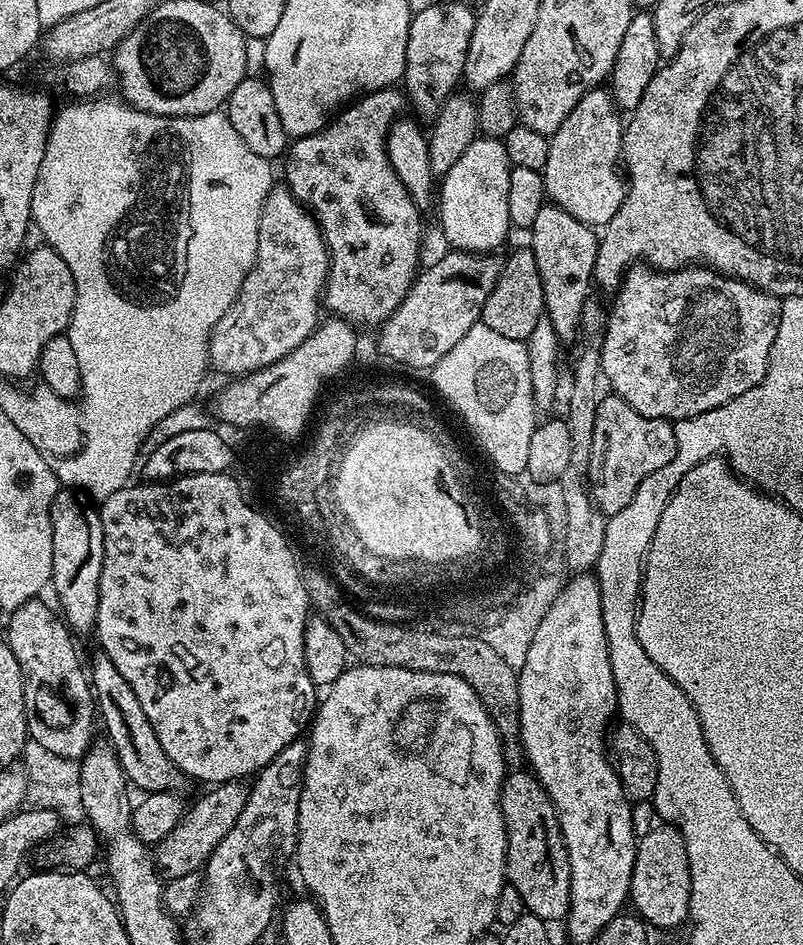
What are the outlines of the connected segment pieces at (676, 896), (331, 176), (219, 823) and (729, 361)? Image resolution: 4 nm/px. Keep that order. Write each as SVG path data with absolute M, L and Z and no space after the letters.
M664 822L639 837L629 899L637 915L647 925L674 928L685 923L688 920L691 881L685 838L677 826Z
M396 88L365 93L329 120L322 130L293 139L282 160L284 176L288 179L285 180L286 186L294 194L294 198L315 216L324 244L328 248L328 283L322 293L323 307L327 311L329 308L333 317L347 320L353 326L379 326L388 320L411 291L421 267L422 212L394 173L385 150L389 126L405 106L406 98Z
M231 780L225 784L217 784L207 789L208 793L185 811L180 824L162 838L160 844L155 845L154 859L156 867L168 880L178 879L180 875L199 873L207 864L210 854L234 830L234 822L238 822L238 814L248 801L249 785L244 780Z
M633 266L624 273L624 279L620 281L619 288L615 289L614 296L616 301L613 302L612 308L608 312L608 324L604 327L604 335L600 341L600 370L606 384L609 384L611 391L621 398L630 406L634 406L634 410L638 410L638 414L642 414L646 418L662 418L663 420L685 420L691 416L702 414L706 410L714 410L718 406L722 406L726 402L730 402L734 398L738 398L738 394L746 394L746 390L754 390L754 386L758 386L758 382L762 382L762 378L766 378L768 367L770 366L770 350L774 346L774 338L778 334L778 322L780 321L780 306L782 303L781 297L772 296L768 292L764 292L761 288L756 288L752 284L747 284L745 280L734 280L727 276L722 276L718 272L713 272L711 268L703 266L689 266L686 268L677 268L674 272L662 272L655 268L647 266Z

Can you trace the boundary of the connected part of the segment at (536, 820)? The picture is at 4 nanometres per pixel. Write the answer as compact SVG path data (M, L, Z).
M512 770L504 777L500 810L506 828L507 883L518 890L525 909L539 920L563 921L570 902L570 862L554 806L531 771Z

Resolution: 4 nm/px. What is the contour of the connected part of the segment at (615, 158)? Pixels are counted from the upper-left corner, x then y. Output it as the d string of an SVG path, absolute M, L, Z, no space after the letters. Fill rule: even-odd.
M607 87L592 88L566 114L566 122L549 139L544 194L566 214L589 226L603 226L618 214L626 191L622 179L622 116ZM617 164L617 165L616 165ZM597 224L597 225L596 225Z

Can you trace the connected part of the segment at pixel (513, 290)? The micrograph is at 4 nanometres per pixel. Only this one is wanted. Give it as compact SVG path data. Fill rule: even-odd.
M524 246L517 252L512 252L500 265L498 282L494 290L490 290L490 298L486 298L482 322L495 330L497 334L503 334L506 338L527 341L539 326L544 311L544 291L542 290L542 278L538 274L538 262L534 258L531 247Z

